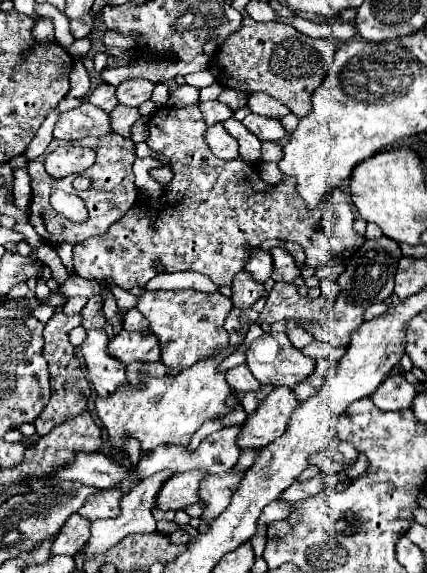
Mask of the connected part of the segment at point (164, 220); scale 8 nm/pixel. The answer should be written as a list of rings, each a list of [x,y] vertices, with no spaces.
[[[198,104],[184,108],[158,108],[156,114],[152,114],[152,118],[148,120],[148,128],[150,134],[146,144],[172,160],[174,178],[170,182],[170,188],[164,190],[160,198],[150,200],[146,206],[134,206],[134,210],[128,210],[128,214],[120,218],[116,226],[110,226],[106,234],[96,238],[92,236],[76,244],[74,272],[78,276],[92,280],[112,278],[120,288],[130,290],[134,286],[144,286],[150,278],[156,276],[154,262],[158,260],[168,272],[196,270],[200,274],[206,274],[216,286],[230,286],[232,276],[244,270],[244,260],[248,256],[244,244],[260,246],[268,238],[290,240],[304,248],[306,262],[310,266],[322,268],[330,260],[330,254],[342,252],[344,248],[360,246],[364,242],[364,236],[358,236],[352,228],[354,214],[348,204],[348,196],[342,190],[334,190],[332,194],[328,194],[320,210],[308,210],[304,202],[300,202],[300,194],[296,194],[296,186],[292,186],[292,180],[284,180],[278,186],[268,186],[260,180],[256,164],[248,164],[240,158],[232,162],[216,158],[204,142],[206,122]]]

